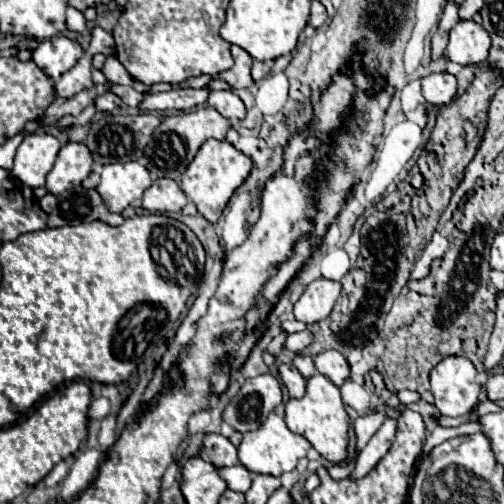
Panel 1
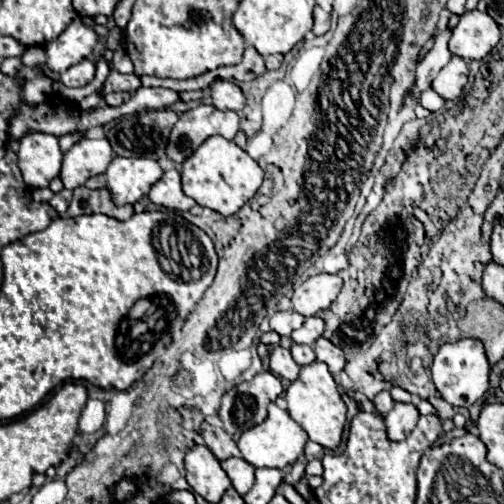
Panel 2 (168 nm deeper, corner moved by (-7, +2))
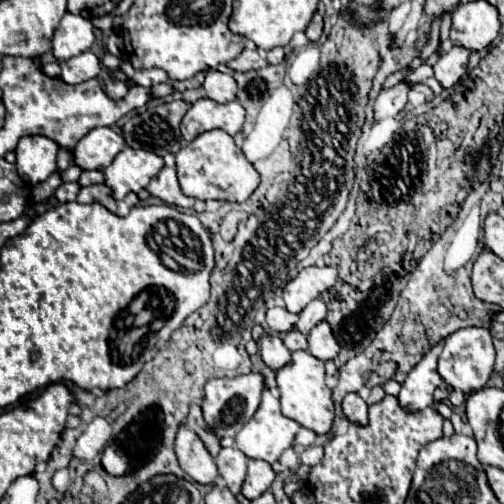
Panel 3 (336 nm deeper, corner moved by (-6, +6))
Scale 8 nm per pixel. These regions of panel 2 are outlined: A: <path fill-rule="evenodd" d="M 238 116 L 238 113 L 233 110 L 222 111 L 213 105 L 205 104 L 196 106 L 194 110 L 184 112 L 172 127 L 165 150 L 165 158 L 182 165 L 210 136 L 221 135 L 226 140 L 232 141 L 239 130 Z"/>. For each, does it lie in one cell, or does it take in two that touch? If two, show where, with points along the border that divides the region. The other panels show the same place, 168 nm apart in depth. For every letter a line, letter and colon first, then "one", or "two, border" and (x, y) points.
A: one

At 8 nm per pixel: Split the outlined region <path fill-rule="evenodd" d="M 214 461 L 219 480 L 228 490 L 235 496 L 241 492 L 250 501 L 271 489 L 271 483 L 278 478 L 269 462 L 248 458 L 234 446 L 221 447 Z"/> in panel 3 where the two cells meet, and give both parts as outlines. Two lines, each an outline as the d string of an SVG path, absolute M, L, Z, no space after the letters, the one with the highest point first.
M221 447L221 451L214 459L219 480L227 485L228 490L237 496L245 480L248 457L236 447Z
M248 458L246 476L241 490L242 495L251 501L271 489L271 483L278 478L273 471L269 462Z

